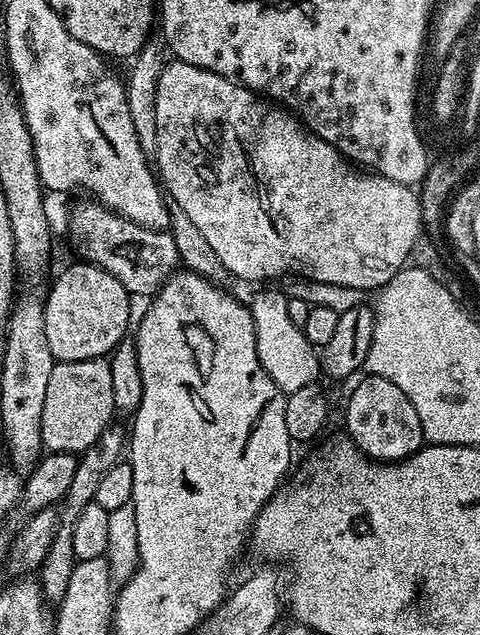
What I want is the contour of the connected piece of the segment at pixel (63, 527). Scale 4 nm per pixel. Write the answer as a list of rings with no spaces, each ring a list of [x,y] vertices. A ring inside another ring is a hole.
[[[112,423],[99,436],[97,443],[93,443],[93,447],[89,447],[78,458],[79,466],[77,471],[73,471],[73,483],[69,483],[69,491],[64,495],[59,509],[59,526],[55,529],[52,542],[49,543],[49,551],[37,570],[39,590],[43,593],[44,602],[58,603],[62,599],[62,595],[65,594],[69,575],[72,575],[76,565],[76,559],[73,555],[73,523],[77,523],[77,515],[81,515],[81,511],[85,511],[89,502],[95,500],[97,486],[101,483],[102,477],[108,473],[109,467],[124,460],[125,446],[128,441],[128,430],[122,429],[118,423]]]

